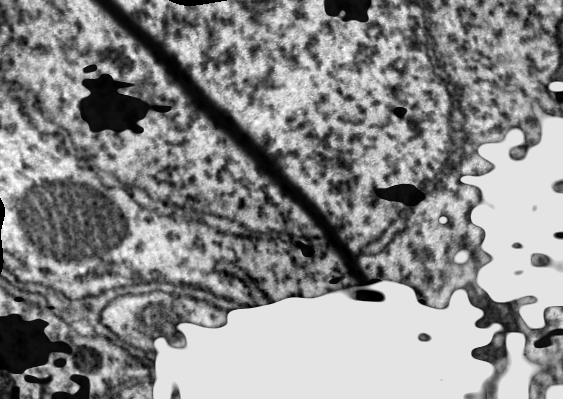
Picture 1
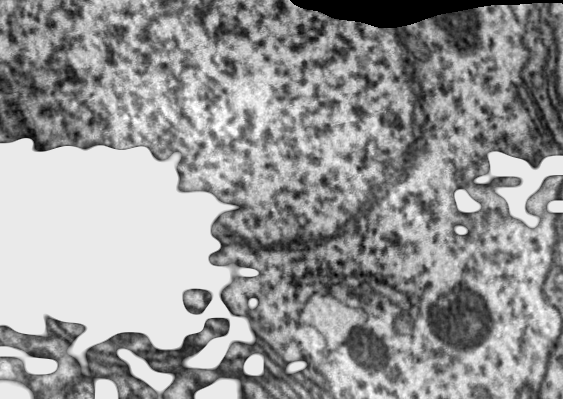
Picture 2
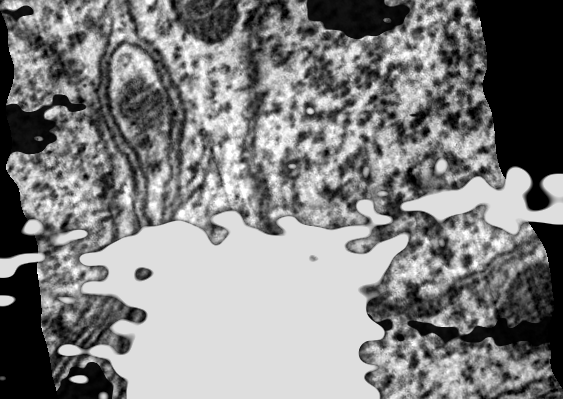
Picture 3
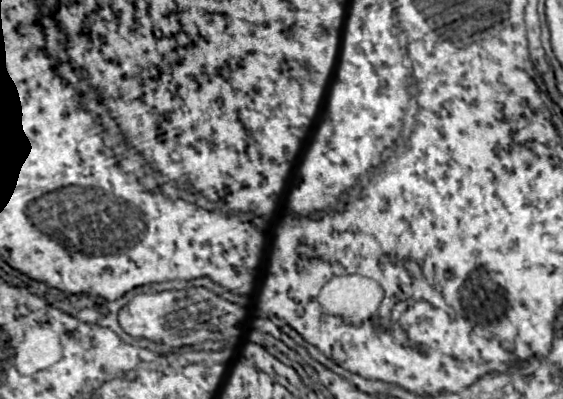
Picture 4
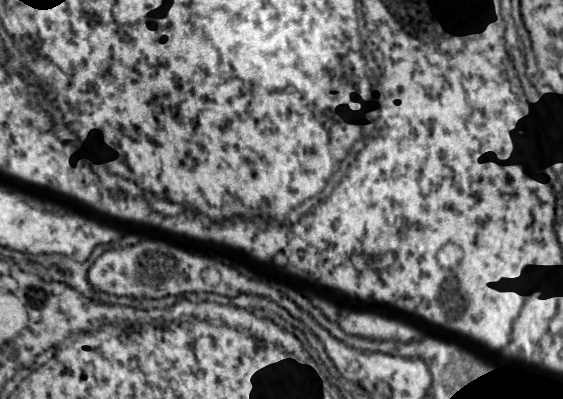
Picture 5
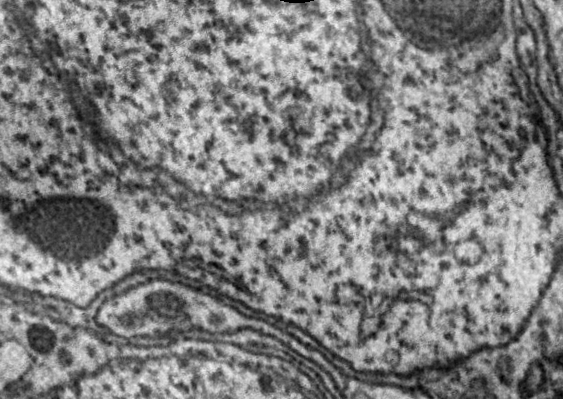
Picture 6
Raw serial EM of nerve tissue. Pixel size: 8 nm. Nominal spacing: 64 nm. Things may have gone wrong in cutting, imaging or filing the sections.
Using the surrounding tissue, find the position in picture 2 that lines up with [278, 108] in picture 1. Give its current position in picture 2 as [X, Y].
[257, 93]

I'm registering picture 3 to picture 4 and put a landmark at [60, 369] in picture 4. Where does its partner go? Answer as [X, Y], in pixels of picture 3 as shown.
[58, 10]

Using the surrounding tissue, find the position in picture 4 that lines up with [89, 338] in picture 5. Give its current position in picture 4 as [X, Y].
[125, 373]

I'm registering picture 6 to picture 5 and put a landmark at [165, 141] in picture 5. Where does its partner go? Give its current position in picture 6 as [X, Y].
[179, 145]

